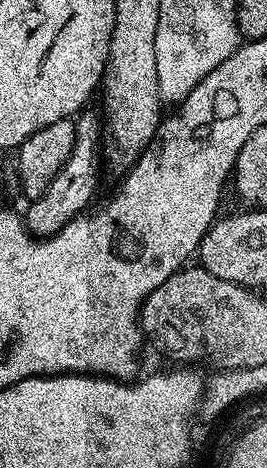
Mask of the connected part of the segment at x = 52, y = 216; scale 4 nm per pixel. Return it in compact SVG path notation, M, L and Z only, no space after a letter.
M86 111L74 121L74 130L76 139L64 167L58 172L56 179L52 179L48 191L44 191L40 199L25 206L26 232L34 237L54 237L69 221L83 216L91 208L90 200L98 189L98 153L100 157L100 146L104 141L104 125L99 118L97 121L90 111Z

